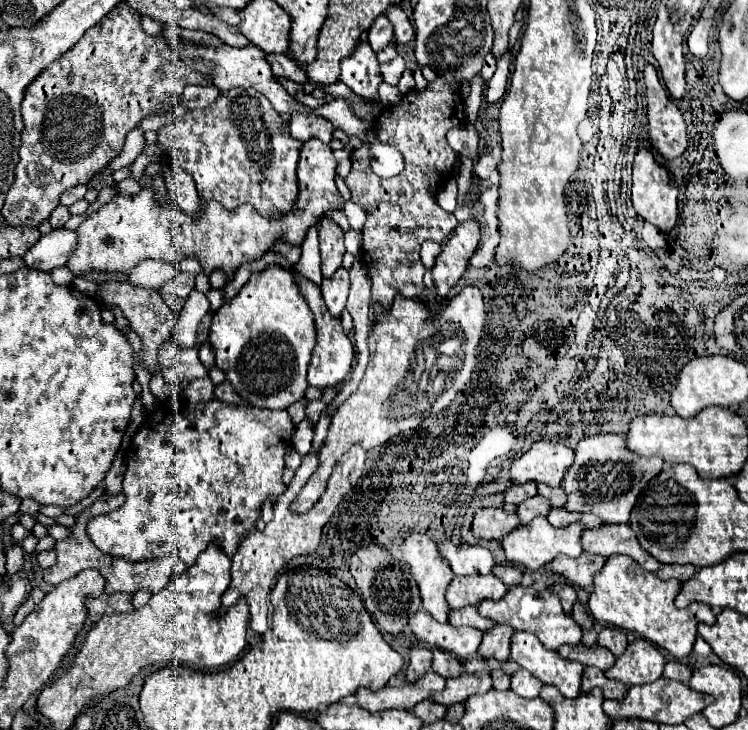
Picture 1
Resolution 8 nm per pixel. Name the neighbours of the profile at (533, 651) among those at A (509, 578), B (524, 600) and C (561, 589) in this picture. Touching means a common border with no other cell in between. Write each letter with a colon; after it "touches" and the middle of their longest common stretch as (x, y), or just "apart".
A: apart
B: touches (538, 638)
C: apart

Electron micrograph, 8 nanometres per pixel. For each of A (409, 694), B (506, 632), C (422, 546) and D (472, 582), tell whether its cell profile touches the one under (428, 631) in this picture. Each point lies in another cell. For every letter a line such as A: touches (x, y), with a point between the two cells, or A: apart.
A: apart
B: touches (480, 643)
C: touches (433, 616)
D: apart

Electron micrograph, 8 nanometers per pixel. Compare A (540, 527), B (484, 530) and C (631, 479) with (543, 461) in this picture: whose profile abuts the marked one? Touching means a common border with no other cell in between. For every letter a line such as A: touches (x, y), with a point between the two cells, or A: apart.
A: apart
B: apart
C: touches (569, 468)

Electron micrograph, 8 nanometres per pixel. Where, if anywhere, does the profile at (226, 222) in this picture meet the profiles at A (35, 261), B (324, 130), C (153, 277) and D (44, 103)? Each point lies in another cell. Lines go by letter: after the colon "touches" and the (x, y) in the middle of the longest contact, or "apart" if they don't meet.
A: touches (73, 248)
B: touches (317, 139)
C: touches (151, 258)
D: apart

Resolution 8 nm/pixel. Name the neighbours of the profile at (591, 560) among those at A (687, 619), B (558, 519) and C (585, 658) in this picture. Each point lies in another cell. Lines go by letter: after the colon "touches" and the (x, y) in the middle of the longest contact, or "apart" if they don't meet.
A: touches (596, 573)
B: apart
C: apart

